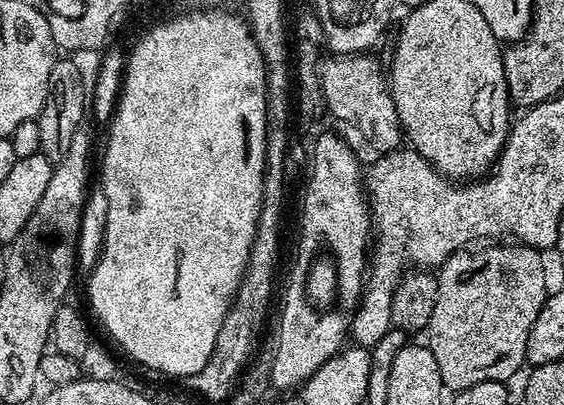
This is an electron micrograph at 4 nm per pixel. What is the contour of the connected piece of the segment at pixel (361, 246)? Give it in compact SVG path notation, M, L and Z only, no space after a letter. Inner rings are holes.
M337 135L334 144L319 144L313 141L314 166L310 172L304 202L302 226L298 244L298 262L288 272L282 312L278 324L278 338L274 345L270 383L276 389L294 388L306 383L320 365L341 352L348 336L348 324L342 320L320 320L315 305L306 292L309 267L318 248L326 244L332 252L338 269L339 283L352 284L354 297L361 297L368 270L368 247L372 236L372 208L364 191L364 168L358 165L358 156L346 145L346 140Z

